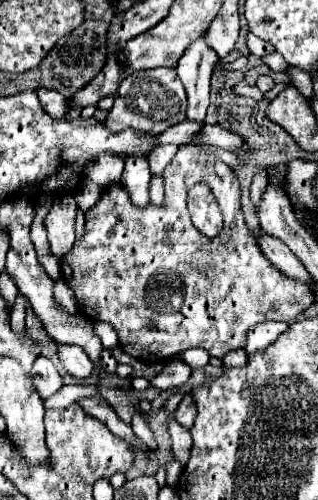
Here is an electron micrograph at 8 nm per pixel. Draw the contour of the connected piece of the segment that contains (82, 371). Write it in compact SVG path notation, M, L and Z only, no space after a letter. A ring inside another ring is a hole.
M62 345L58 347L58 357L66 369L68 375L76 377L76 379L86 379L92 375L92 361L88 361L88 355L84 353L84 349L76 347L76 345Z

